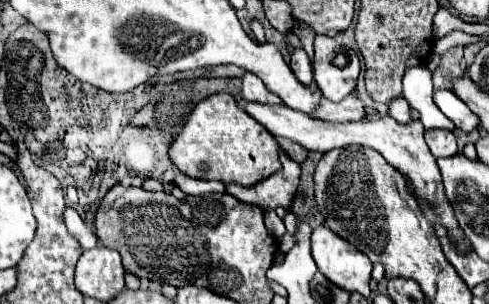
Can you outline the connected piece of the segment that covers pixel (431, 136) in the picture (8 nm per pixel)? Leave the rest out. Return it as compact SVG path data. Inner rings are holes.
M427 130L425 132L425 142L435 158L439 156L455 156L457 154L457 140L451 130Z

